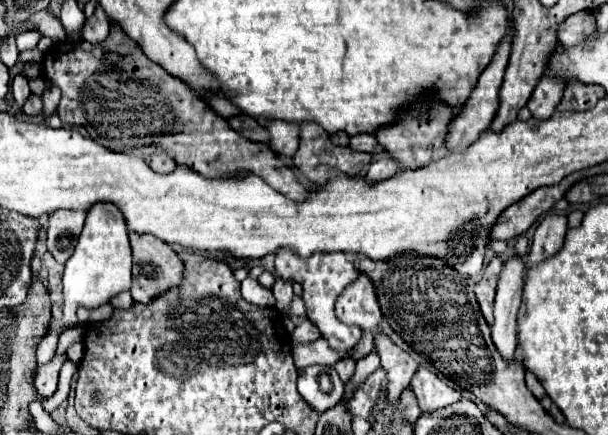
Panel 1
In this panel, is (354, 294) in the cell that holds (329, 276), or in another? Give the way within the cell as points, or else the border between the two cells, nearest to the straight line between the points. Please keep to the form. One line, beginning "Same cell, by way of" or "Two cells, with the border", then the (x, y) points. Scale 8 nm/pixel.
Two cells, with the border (360, 273), (360, 277), (357, 277), (337, 299), (335, 315), (339, 321), (347, 325), (360, 327), (362, 330)

